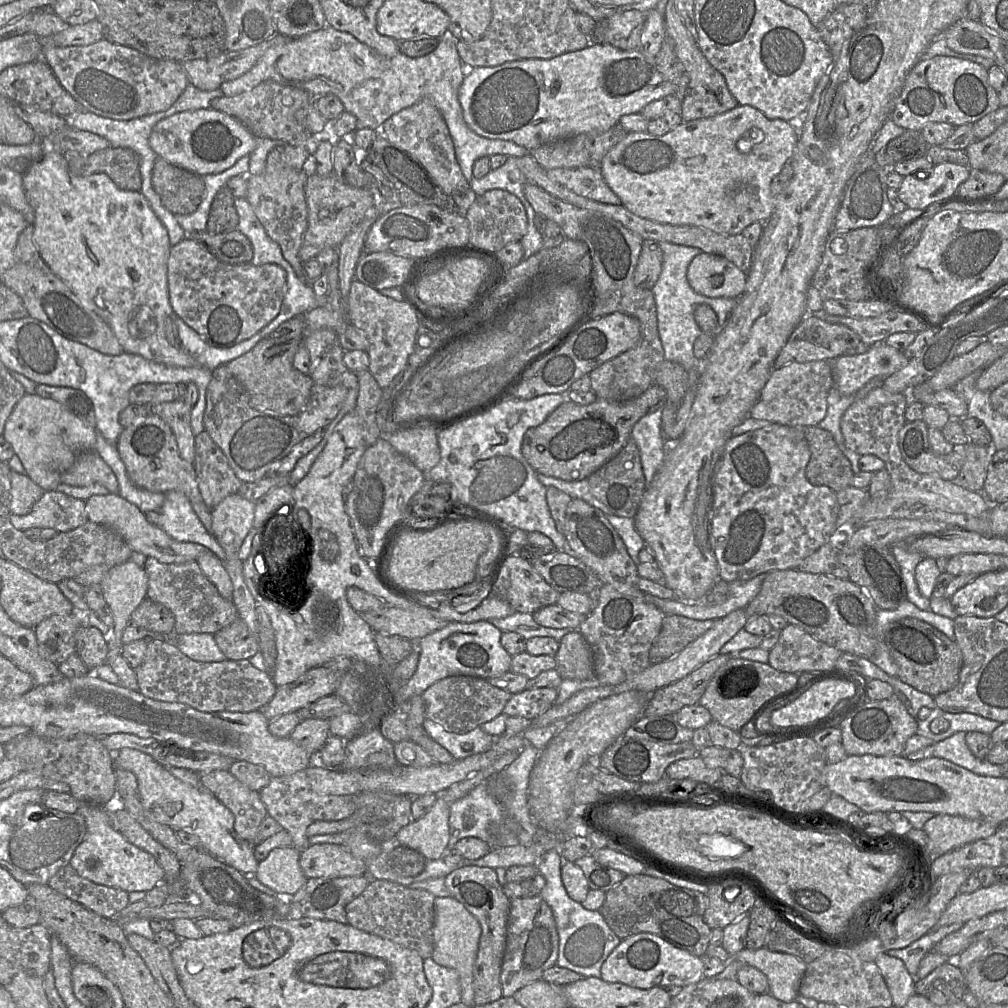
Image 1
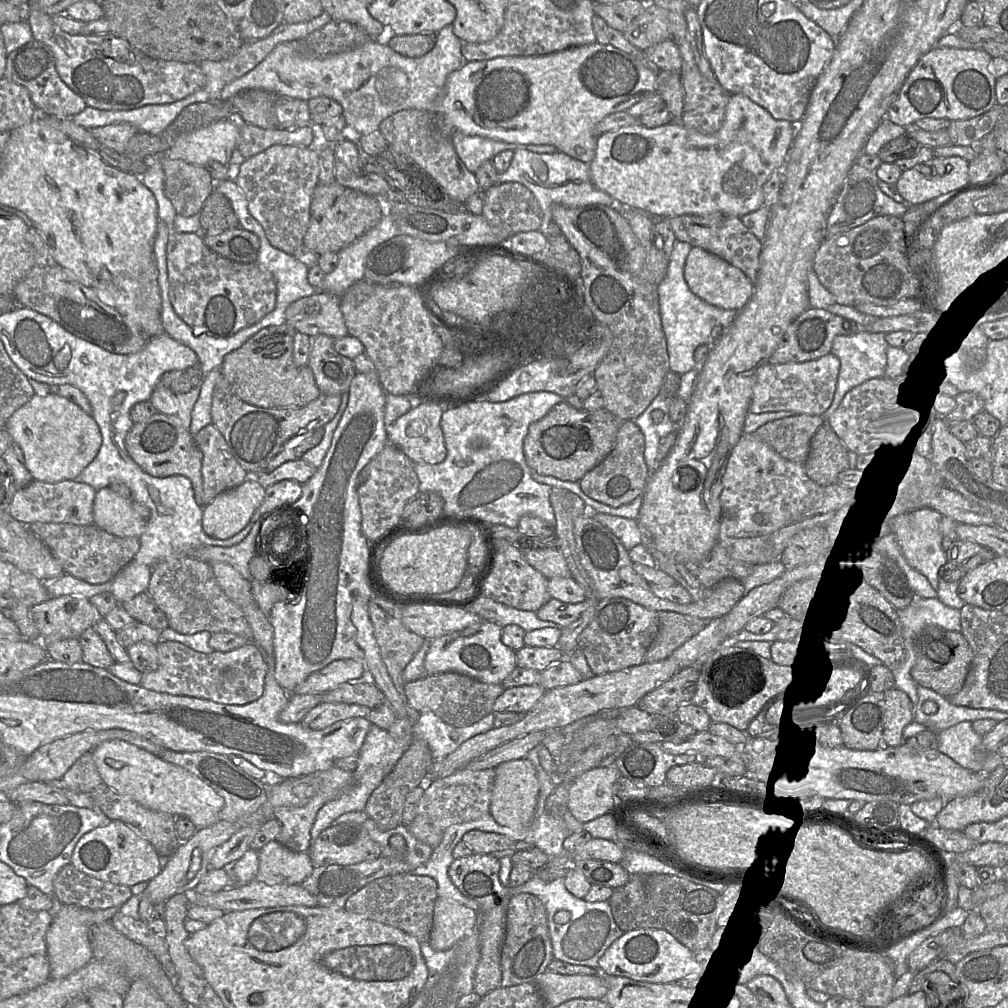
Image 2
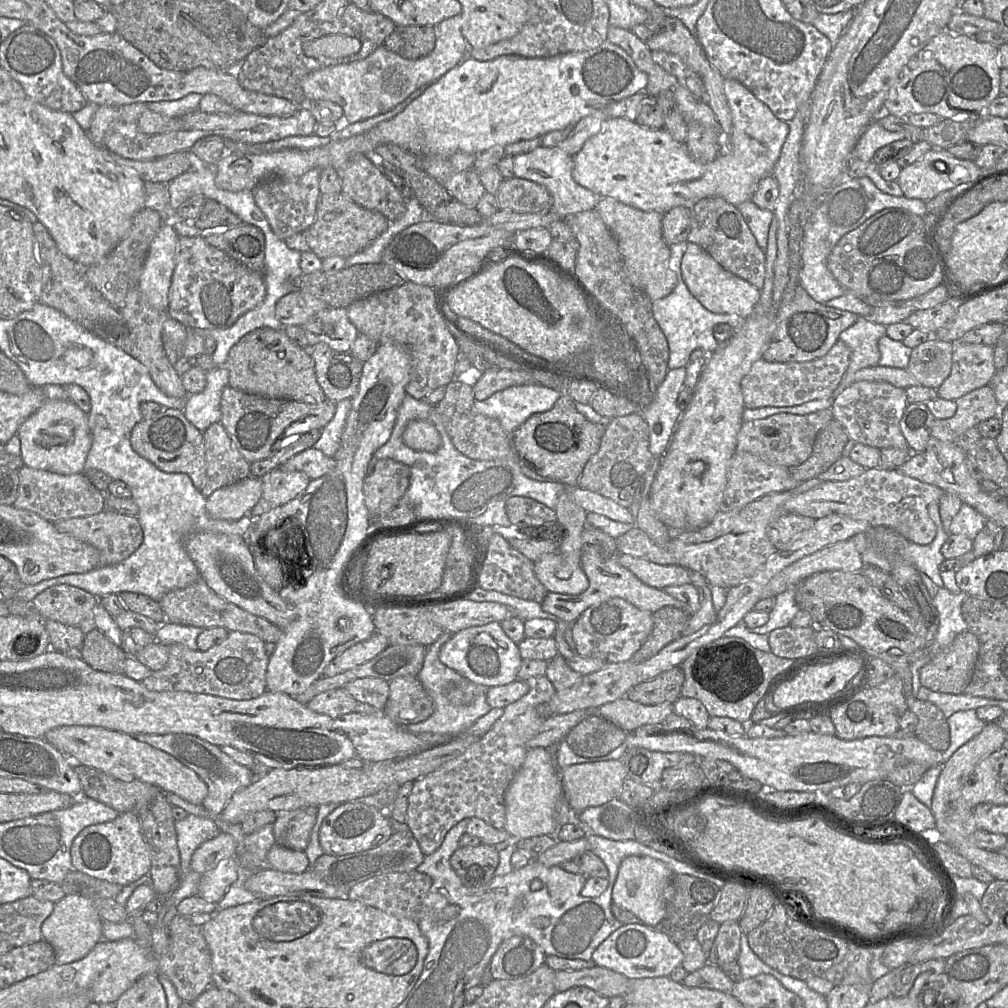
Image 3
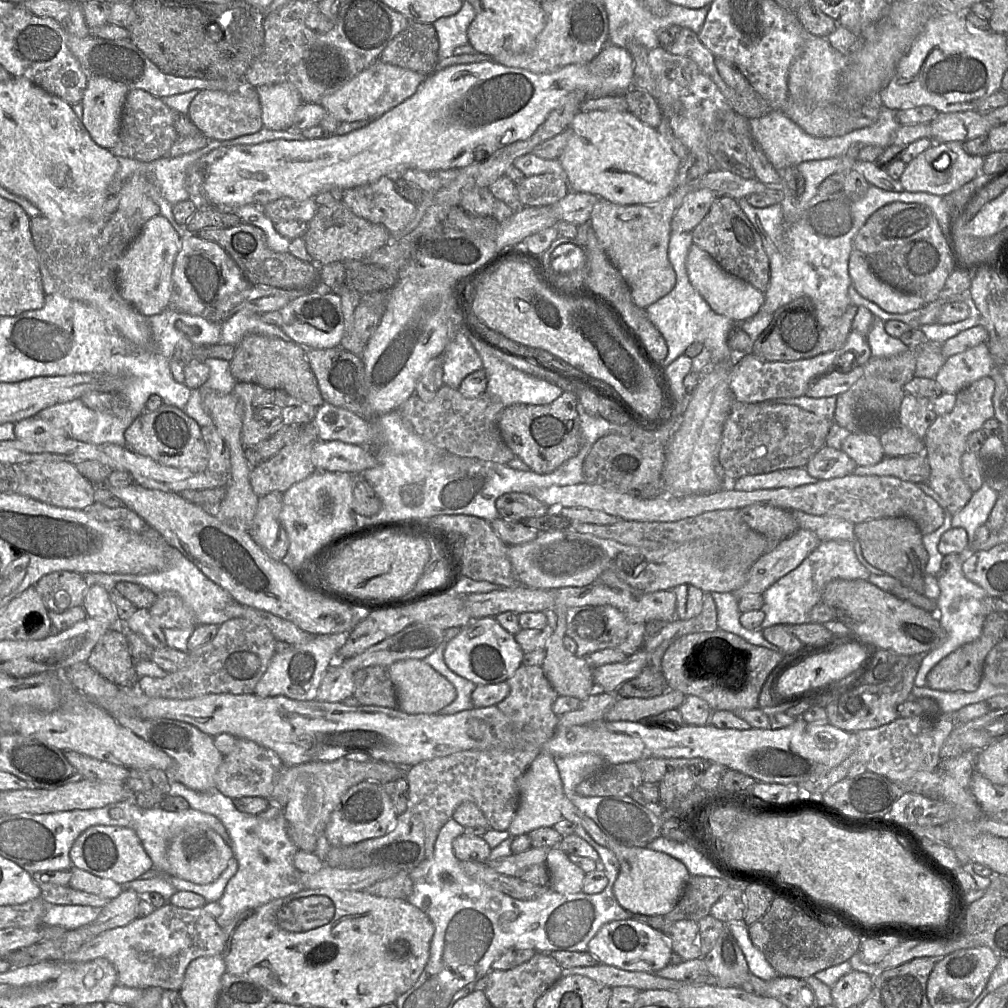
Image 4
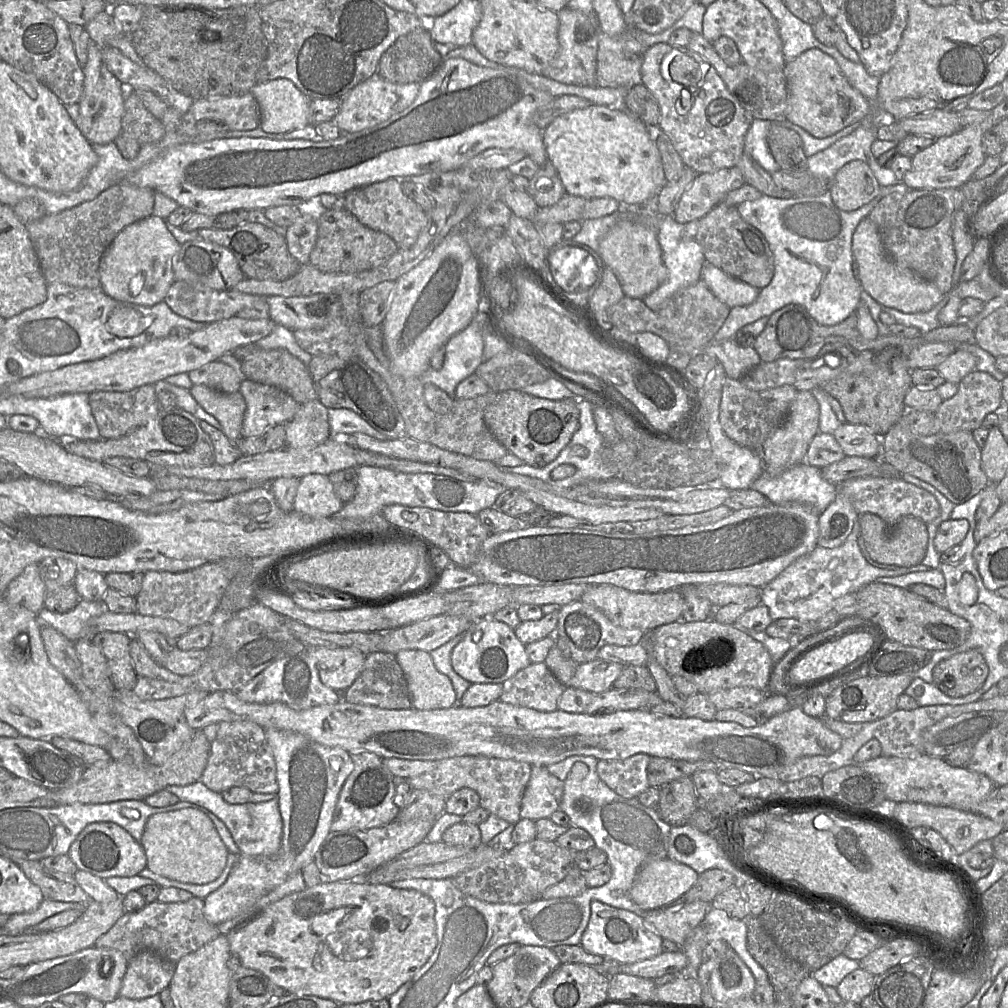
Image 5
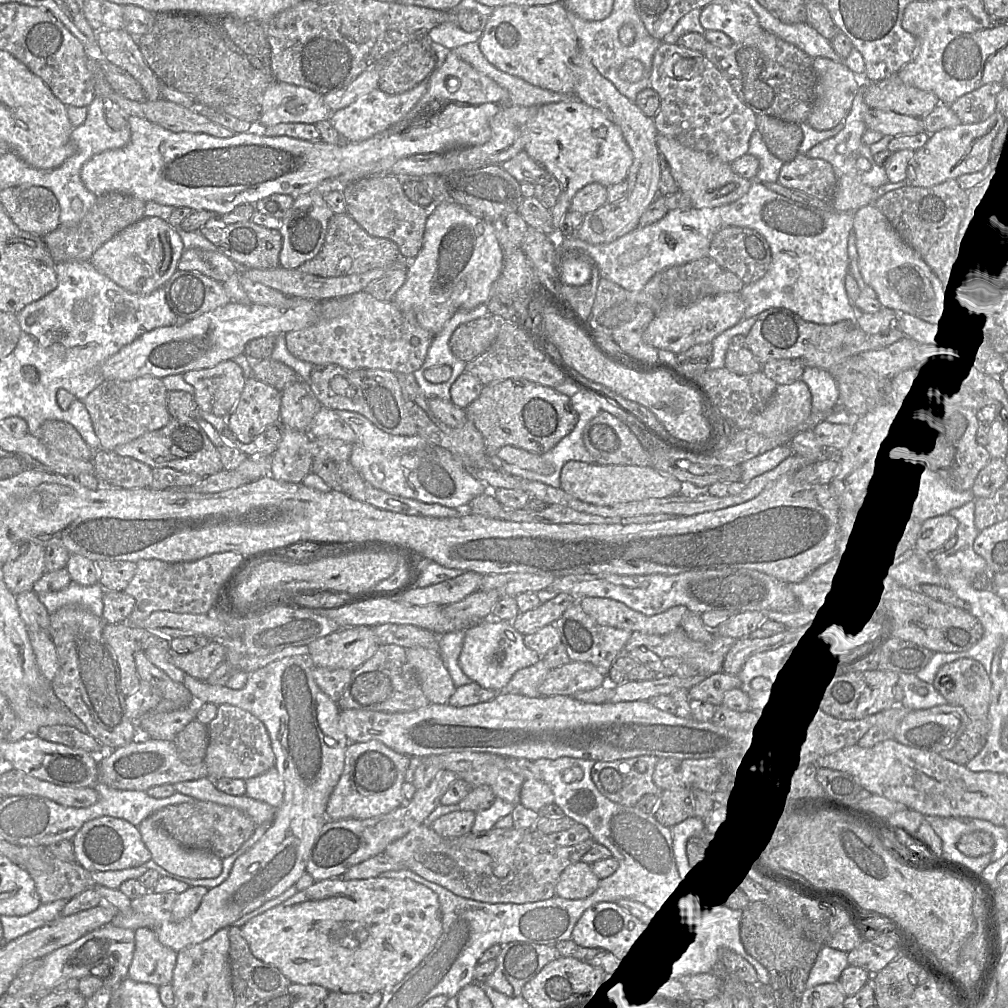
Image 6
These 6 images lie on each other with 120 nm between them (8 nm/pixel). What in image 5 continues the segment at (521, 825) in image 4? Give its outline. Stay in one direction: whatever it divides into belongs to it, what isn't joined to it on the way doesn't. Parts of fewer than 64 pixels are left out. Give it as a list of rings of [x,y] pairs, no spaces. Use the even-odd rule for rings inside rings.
[[[532,766],[530,780],[521,804],[520,818],[537,821],[550,818],[559,809],[559,802],[549,790],[550,772],[544,766]]]

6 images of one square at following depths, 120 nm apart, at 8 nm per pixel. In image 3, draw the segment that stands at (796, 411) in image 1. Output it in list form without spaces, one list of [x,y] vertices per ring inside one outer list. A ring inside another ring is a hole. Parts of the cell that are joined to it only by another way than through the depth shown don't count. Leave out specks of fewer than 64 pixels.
[[[838,340],[826,355],[812,361],[778,363],[761,358],[741,380],[744,406],[749,409],[788,407],[831,397],[849,366],[850,356],[851,349]]]

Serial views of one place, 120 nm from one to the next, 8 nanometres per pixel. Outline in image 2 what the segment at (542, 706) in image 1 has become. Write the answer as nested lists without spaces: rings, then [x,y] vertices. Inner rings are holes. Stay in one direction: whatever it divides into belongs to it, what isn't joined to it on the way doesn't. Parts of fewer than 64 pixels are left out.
[[[539,684],[505,688],[493,705],[493,713],[525,714],[542,698],[545,691],[546,689]]]

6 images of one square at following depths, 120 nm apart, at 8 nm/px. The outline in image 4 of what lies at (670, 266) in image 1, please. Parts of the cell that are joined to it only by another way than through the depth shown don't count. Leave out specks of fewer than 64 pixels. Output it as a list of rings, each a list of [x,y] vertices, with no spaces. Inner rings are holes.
[[[671,232],[668,258],[676,273],[676,285],[667,295],[647,307],[646,311],[648,318],[666,341],[668,355],[662,362],[665,368],[684,354],[689,345],[700,342],[704,345],[704,349],[692,359],[691,371],[702,375],[706,371],[707,365],[711,363],[718,364],[735,358],[736,364],[740,356],[744,355],[734,355],[727,344],[727,335],[737,323],[728,317],[715,313],[690,283],[686,270],[686,259],[692,244],[691,232]]]

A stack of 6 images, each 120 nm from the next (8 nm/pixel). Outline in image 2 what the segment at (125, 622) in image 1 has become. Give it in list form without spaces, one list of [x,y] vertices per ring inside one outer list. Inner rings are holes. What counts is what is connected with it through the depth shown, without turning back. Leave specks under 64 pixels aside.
[[[129,563],[112,579],[110,592],[120,605],[147,591],[151,568],[148,565]]]

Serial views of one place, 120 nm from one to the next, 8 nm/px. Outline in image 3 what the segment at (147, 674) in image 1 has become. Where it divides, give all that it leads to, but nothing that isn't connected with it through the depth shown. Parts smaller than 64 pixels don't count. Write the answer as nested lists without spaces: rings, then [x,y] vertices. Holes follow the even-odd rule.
[[[230,631],[222,643],[206,651],[191,650],[179,643],[168,647],[166,666],[141,682],[148,690],[202,693],[233,700],[250,700],[267,692],[269,655],[265,642],[253,634]]]

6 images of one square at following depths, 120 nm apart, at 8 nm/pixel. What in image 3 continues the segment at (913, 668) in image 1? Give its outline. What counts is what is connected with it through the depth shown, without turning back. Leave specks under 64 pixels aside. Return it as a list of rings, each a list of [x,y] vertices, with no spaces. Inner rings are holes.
[[[966,630],[959,633],[952,643],[940,651],[920,670],[920,682],[935,692],[962,694],[968,686],[979,653],[979,641],[970,631]]]

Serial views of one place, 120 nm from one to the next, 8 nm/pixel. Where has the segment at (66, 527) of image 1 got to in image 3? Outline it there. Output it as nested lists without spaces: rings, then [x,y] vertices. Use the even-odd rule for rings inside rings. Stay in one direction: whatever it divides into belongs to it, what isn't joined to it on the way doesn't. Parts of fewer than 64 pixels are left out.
[[[23,465],[18,469],[18,478],[18,495],[13,506],[34,512],[52,523],[95,515],[106,509],[105,493],[98,490],[84,473],[62,475]]]

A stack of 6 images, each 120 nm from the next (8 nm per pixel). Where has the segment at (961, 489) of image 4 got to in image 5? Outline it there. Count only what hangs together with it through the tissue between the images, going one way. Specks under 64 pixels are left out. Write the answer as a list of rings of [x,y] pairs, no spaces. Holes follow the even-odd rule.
[[[973,371],[967,374],[958,384],[957,393],[947,400],[942,400],[936,412],[939,432],[949,434],[961,430],[974,431],[982,426],[984,418],[997,412],[1002,405],[1002,385],[991,374]]]

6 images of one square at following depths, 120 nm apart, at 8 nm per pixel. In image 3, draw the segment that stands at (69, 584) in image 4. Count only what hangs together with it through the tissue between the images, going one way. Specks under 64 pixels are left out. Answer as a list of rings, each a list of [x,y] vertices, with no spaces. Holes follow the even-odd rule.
[[[68,584],[51,586],[40,592],[33,604],[46,620],[55,620],[69,626],[84,627],[91,622],[98,598]]]

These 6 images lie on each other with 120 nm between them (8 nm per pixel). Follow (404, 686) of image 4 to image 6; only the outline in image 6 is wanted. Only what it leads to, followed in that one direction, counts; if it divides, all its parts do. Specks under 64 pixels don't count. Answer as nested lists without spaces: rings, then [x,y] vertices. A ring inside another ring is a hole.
[[[411,647],[406,649],[406,656],[430,704],[448,704],[456,688],[439,653]]]

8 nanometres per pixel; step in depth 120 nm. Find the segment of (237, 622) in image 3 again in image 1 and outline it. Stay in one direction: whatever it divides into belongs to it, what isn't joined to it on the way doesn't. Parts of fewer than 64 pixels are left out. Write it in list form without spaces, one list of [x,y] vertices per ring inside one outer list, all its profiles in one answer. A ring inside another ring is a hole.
[[[148,556],[145,570],[148,574],[147,597],[171,610],[175,616],[175,633],[215,634],[239,617],[232,600],[224,598],[219,593],[197,561],[164,563],[155,557]]]

